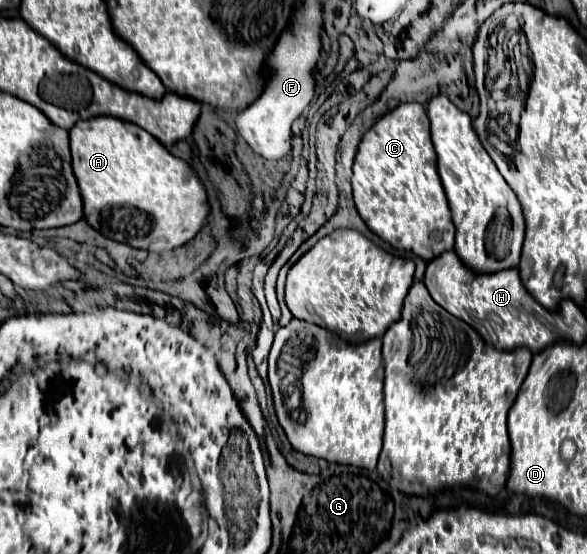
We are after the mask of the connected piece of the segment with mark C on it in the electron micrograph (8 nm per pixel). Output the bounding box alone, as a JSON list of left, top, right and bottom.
[352,105,454,261]

